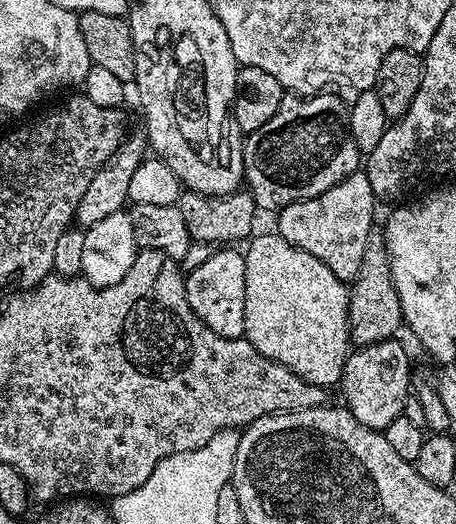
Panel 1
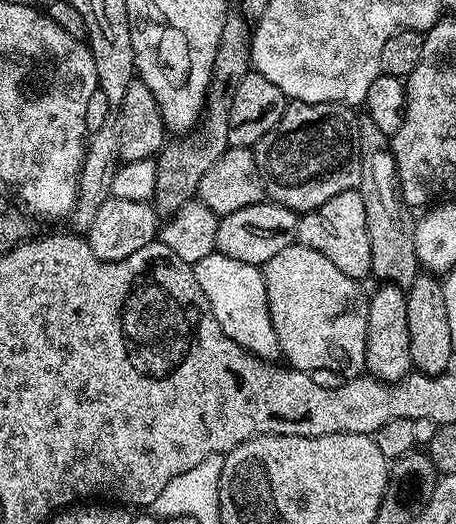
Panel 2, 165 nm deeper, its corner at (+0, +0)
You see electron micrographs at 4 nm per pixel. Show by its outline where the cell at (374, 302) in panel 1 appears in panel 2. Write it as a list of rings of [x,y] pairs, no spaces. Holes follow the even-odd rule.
[[[364,114],[359,117],[358,131],[360,134],[360,186],[358,191],[362,194],[362,206],[366,206],[366,230],[370,234],[370,254],[372,255],[372,276],[380,282],[387,282],[389,284],[398,284],[401,288],[407,290],[414,282],[414,278],[420,275],[422,271],[422,265],[418,258],[418,254],[415,252],[415,230],[416,225],[414,223],[413,213],[410,211],[404,199],[400,197],[400,190],[398,187],[398,181],[396,179],[396,159],[392,153],[392,145],[390,138],[386,134],[382,134],[382,130],[378,130],[378,126],[374,126],[374,122]]]

